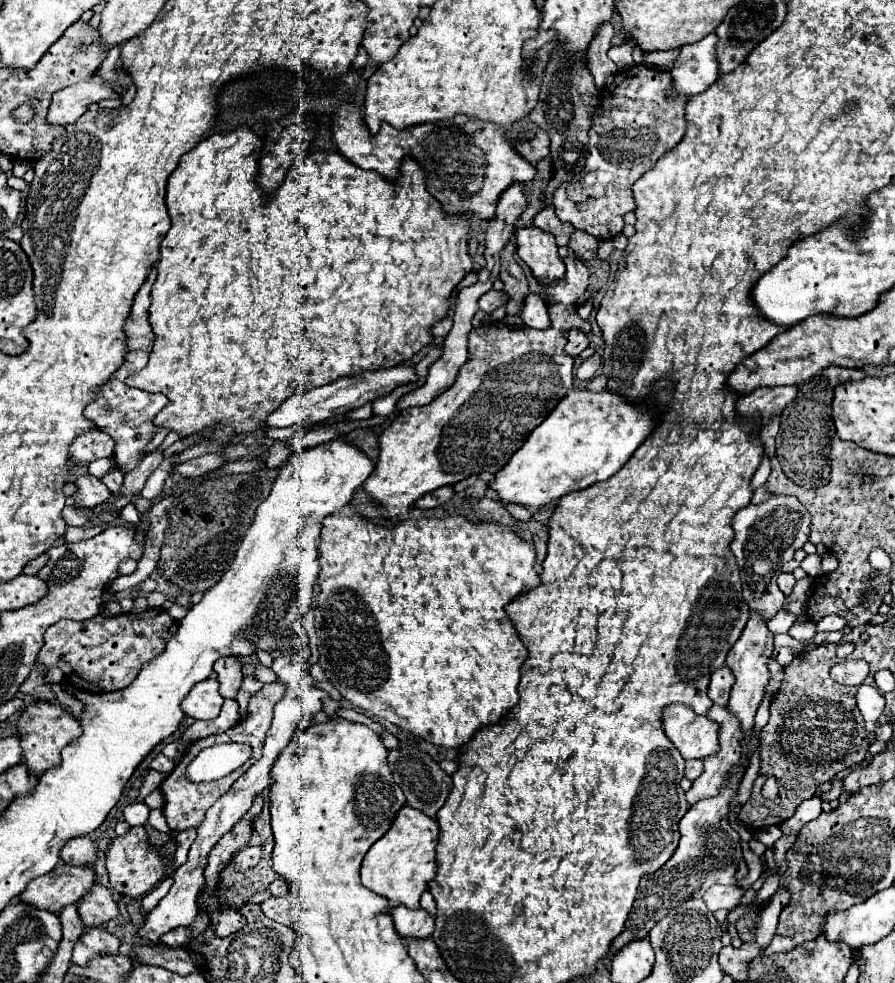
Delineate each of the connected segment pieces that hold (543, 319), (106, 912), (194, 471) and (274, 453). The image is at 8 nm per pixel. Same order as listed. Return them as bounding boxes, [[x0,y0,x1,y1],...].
[[519,293,549,329],[77,885,119,927],[173,453,225,477],[265,443,291,469]]

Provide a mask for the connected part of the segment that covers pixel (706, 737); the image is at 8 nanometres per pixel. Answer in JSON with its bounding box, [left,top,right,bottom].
[661,703,719,759]

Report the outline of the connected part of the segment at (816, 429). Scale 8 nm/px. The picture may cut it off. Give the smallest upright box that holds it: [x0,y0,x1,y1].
[777,367,867,487]

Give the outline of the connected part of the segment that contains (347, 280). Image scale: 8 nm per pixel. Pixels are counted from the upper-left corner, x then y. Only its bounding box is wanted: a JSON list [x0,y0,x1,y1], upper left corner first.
[127,125,473,443]

